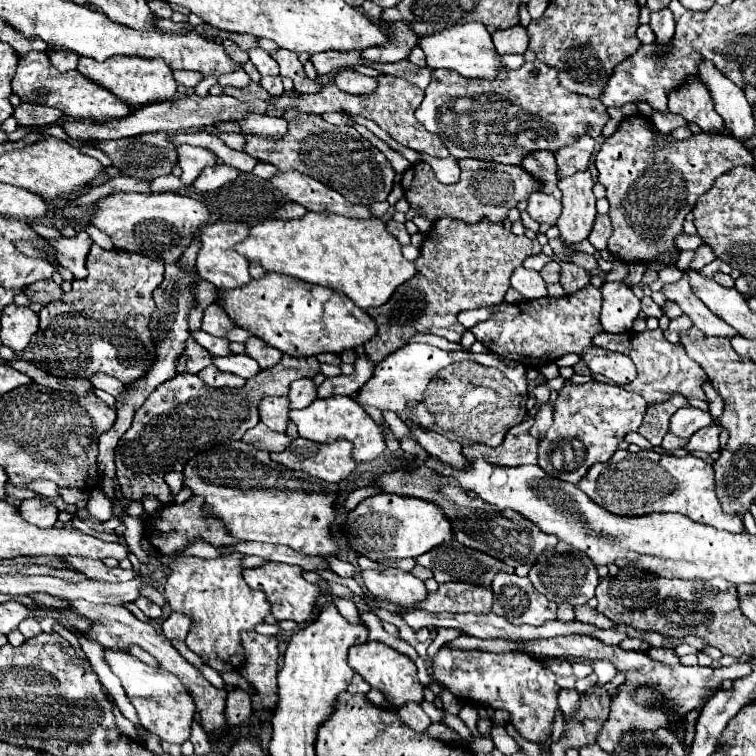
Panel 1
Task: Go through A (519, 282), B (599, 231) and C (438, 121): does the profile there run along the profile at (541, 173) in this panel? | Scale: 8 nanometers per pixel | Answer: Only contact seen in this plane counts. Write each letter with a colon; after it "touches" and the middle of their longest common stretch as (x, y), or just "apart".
A: apart
B: apart
C: touches (534, 151)

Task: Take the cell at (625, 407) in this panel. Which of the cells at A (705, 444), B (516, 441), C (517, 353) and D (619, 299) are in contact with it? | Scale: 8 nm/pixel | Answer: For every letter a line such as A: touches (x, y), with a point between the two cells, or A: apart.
A: apart
B: touches (537, 452)
C: touches (612, 382)
D: apart

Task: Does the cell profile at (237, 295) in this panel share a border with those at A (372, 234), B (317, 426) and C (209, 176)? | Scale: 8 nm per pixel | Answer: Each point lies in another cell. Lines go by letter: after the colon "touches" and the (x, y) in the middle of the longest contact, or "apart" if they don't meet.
A: touches (322, 286)
B: apart
C: apart

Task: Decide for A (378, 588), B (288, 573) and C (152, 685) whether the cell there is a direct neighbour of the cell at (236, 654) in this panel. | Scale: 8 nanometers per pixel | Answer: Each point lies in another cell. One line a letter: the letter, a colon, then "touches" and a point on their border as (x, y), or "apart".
A: apart
B: touches (258, 590)
C: apart

